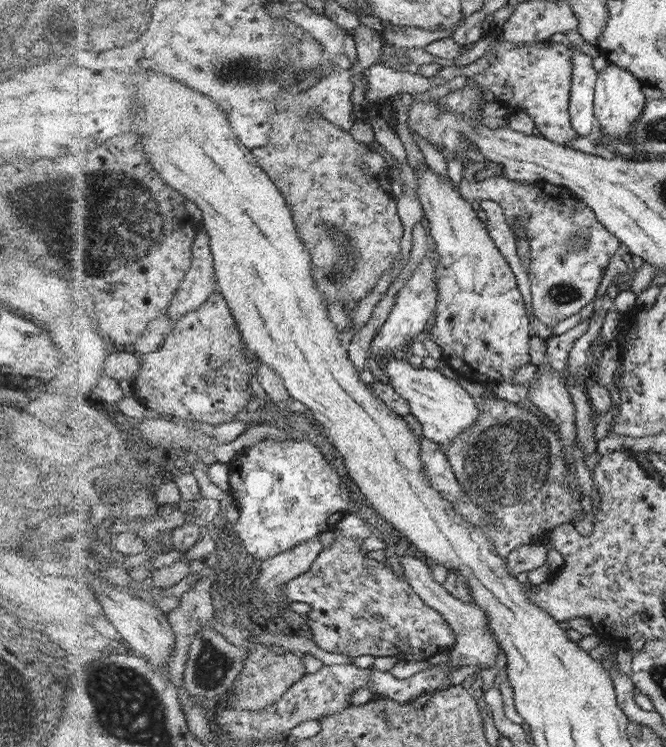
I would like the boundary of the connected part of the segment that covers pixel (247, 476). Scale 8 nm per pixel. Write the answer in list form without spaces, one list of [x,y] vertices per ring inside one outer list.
[[[272,436],[261,441],[260,443],[243,450],[237,454],[234,460],[230,463],[230,485],[233,497],[237,506],[241,510],[241,517],[234,524],[238,536],[241,538],[246,550],[248,550],[248,557],[258,561],[265,561],[269,558],[274,558],[278,555],[285,555],[287,551],[296,548],[299,544],[306,542],[310,539],[319,537],[322,532],[330,532],[336,528],[339,520],[349,514],[349,502],[351,501],[350,491],[346,489],[347,482],[344,478],[338,476],[334,468],[330,467],[322,454],[322,450],[318,445],[306,440],[300,440],[296,437],[288,439],[287,441],[278,441],[273,439]]]

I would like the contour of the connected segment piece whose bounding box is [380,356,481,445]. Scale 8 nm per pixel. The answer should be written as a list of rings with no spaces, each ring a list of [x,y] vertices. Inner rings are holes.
[[[393,356],[388,357],[382,363],[380,361],[380,365],[386,378],[389,377],[391,380],[388,384],[392,385],[398,394],[406,399],[406,402],[409,402],[411,414],[419,420],[426,439],[437,441],[441,445],[450,444],[464,431],[469,430],[469,427],[472,427],[481,415],[478,400],[472,398],[462,388],[459,381],[446,376],[437,369],[414,368],[412,364]]]

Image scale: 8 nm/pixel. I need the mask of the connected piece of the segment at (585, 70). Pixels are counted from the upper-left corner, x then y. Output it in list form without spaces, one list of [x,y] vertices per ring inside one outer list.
[[[573,48],[572,101],[569,115],[579,136],[590,137],[595,129],[593,98],[598,73],[592,65],[593,59],[581,49]]]

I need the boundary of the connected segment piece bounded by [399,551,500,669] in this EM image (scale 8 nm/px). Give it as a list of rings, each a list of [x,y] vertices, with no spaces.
[[[401,551],[399,553],[400,564],[404,568],[405,575],[408,576],[410,585],[412,585],[426,603],[430,604],[434,609],[437,609],[444,616],[444,619],[452,625],[453,631],[456,632],[456,644],[450,649],[450,658],[448,658],[446,664],[456,665],[456,667],[477,666],[480,669],[494,668],[496,666],[500,645],[489,631],[487,616],[481,609],[481,605],[475,604],[474,602],[466,604],[458,600],[444,589],[443,585],[434,581],[433,573],[426,563],[418,559],[417,556],[408,554],[408,552]]]

